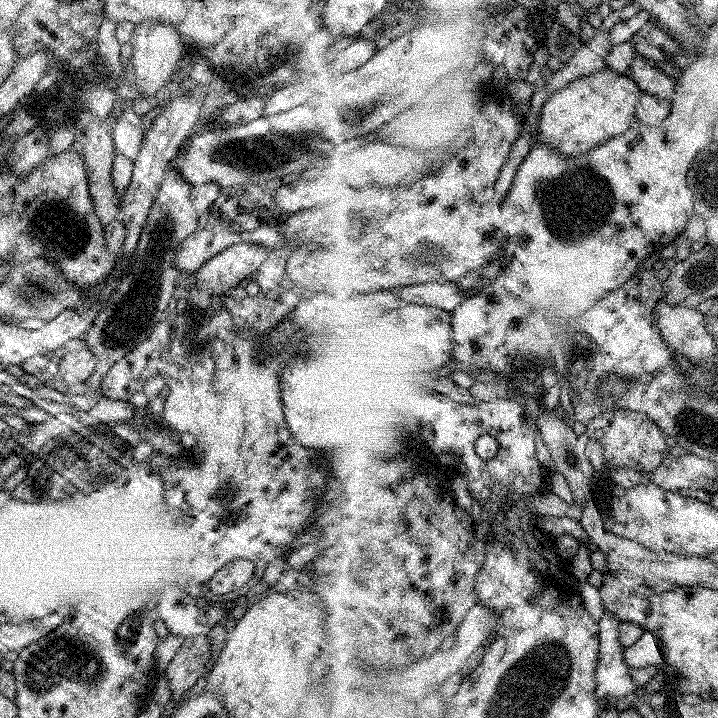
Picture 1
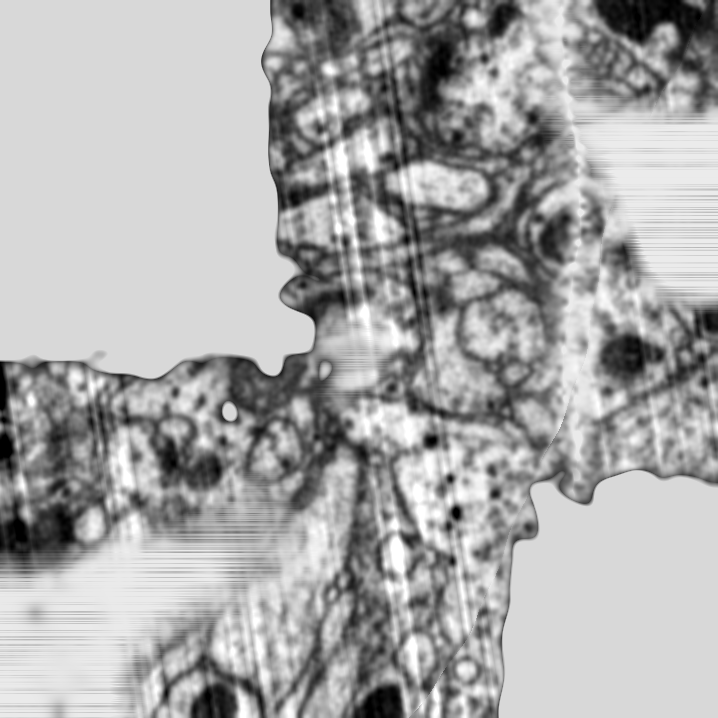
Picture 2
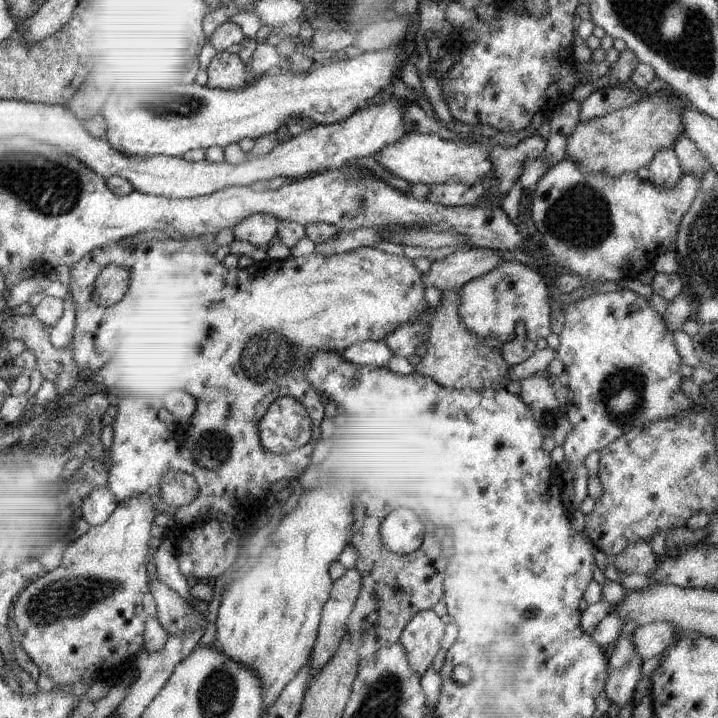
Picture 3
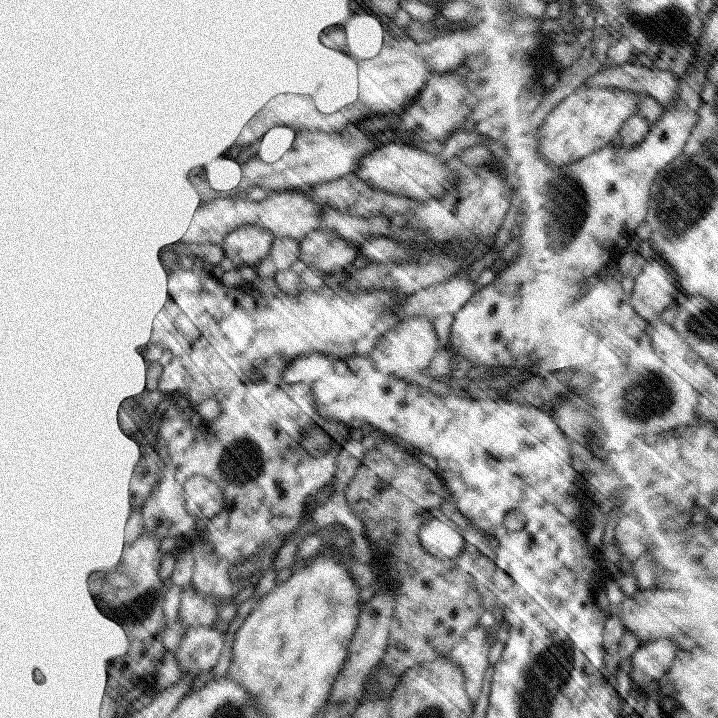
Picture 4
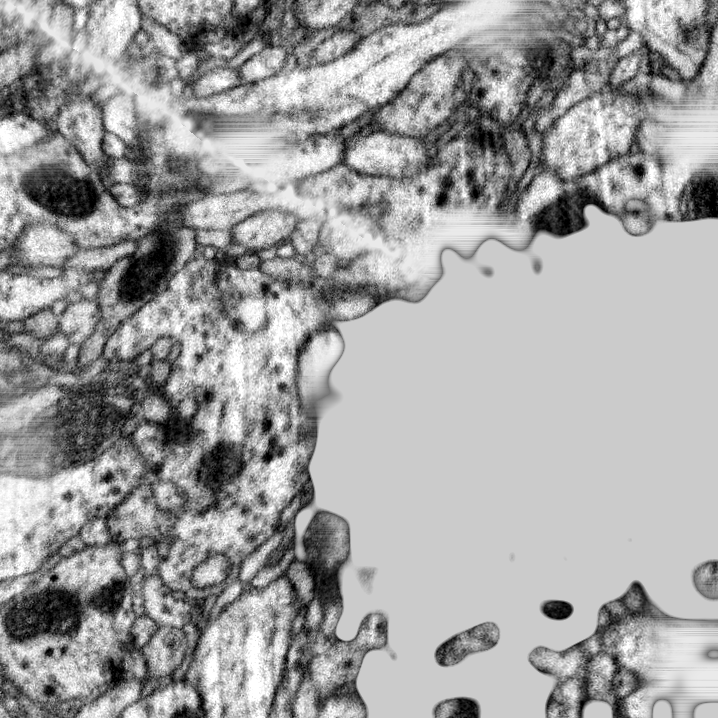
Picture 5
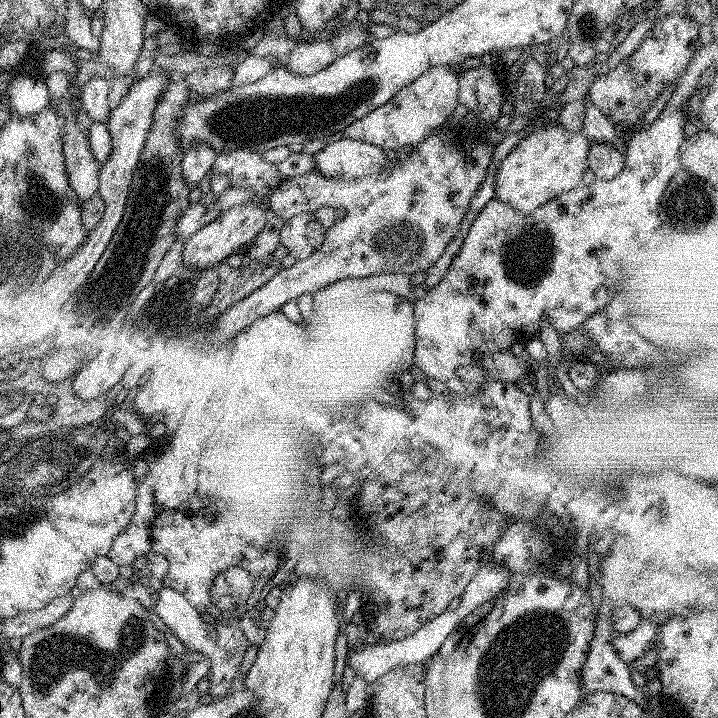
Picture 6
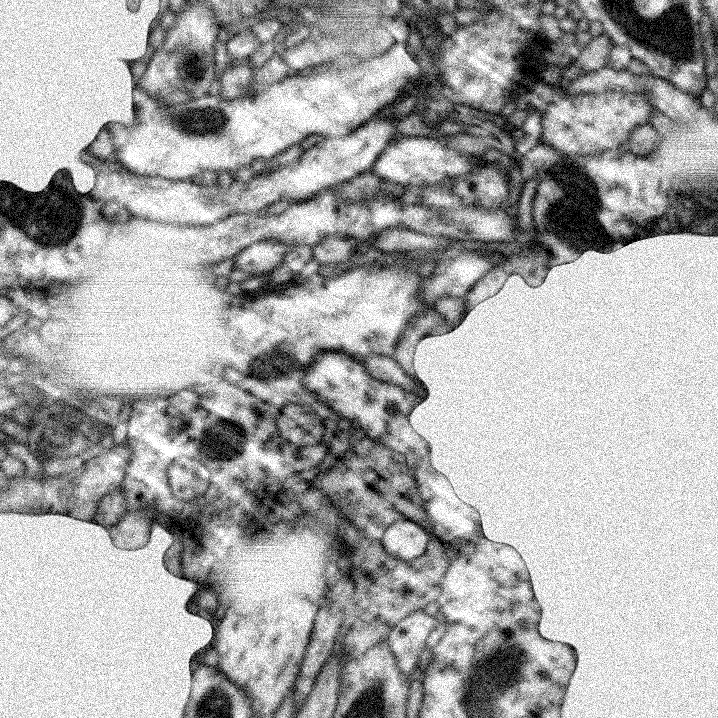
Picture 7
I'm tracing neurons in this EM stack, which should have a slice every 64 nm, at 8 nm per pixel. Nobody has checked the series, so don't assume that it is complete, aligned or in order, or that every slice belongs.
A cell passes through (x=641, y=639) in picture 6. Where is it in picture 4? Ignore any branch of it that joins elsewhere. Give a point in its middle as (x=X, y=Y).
(x=651, y=661)

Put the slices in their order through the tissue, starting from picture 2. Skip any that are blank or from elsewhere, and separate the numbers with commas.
2, 3, 7, 4, 5, 1, 6

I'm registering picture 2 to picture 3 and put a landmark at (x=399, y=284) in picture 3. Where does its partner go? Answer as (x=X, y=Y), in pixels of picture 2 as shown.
(x=392, y=309)

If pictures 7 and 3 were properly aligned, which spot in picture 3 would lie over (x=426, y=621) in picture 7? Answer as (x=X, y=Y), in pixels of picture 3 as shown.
(x=436, y=627)

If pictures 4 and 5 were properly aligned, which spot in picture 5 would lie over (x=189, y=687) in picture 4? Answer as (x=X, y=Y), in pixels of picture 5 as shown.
(x=153, y=678)

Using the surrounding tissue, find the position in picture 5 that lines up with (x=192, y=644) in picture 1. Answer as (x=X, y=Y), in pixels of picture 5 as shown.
(x=169, y=638)

